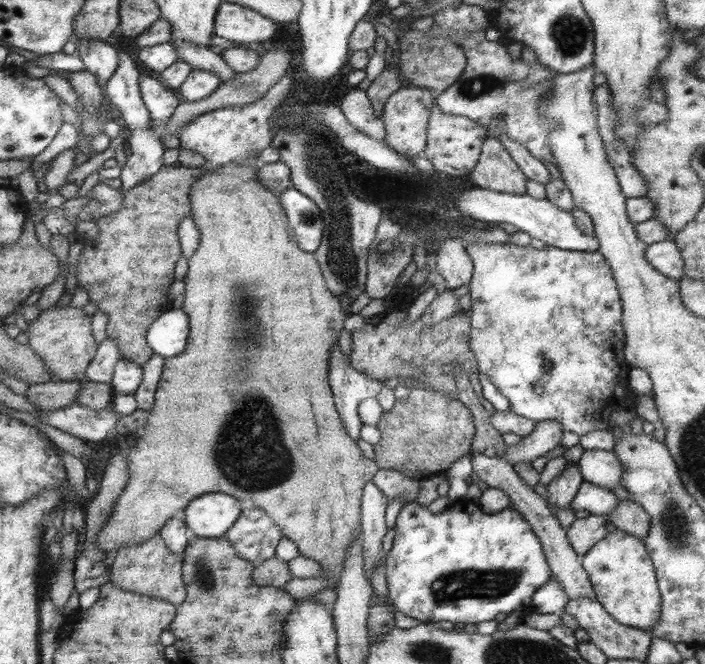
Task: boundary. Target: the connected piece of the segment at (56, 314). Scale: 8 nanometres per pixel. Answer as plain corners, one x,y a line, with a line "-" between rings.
67,306
49,307
42,310
32,324
28,324
28,346
39,354
43,363
50,369
55,381
86,381
87,368
98,354
97,340
93,334
93,318
85,314
83,308

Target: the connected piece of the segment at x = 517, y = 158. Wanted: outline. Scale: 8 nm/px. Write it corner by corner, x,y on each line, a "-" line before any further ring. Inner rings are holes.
501,135
498,140
529,181
534,180
542,185
546,184
550,175
540,160
531,155
520,142
511,140
507,135

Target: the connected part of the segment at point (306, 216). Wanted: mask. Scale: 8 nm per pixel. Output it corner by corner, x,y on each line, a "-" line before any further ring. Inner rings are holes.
292,186
277,195
294,231
294,240
298,247
305,252
315,252
321,246
322,235
325,234
322,215
317,205

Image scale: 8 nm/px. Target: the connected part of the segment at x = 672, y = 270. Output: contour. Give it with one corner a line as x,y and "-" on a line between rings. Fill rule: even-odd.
663,239
647,245
645,257
655,269
670,277
674,282
679,282
683,278
684,264
672,240

